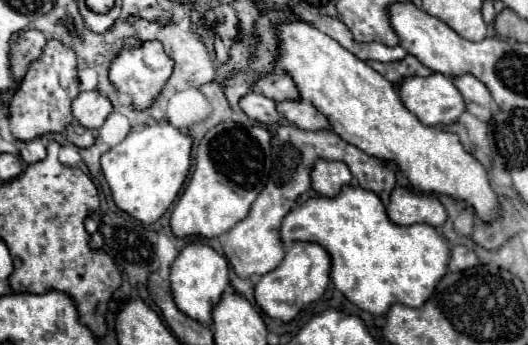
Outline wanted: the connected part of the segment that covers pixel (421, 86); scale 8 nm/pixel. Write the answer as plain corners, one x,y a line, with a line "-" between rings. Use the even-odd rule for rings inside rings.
431,74
427,78
423,76
411,76
399,86
399,96
403,104
425,124
425,126
439,126
439,124
455,124
465,110
465,100
461,92
455,88
453,80
443,74

